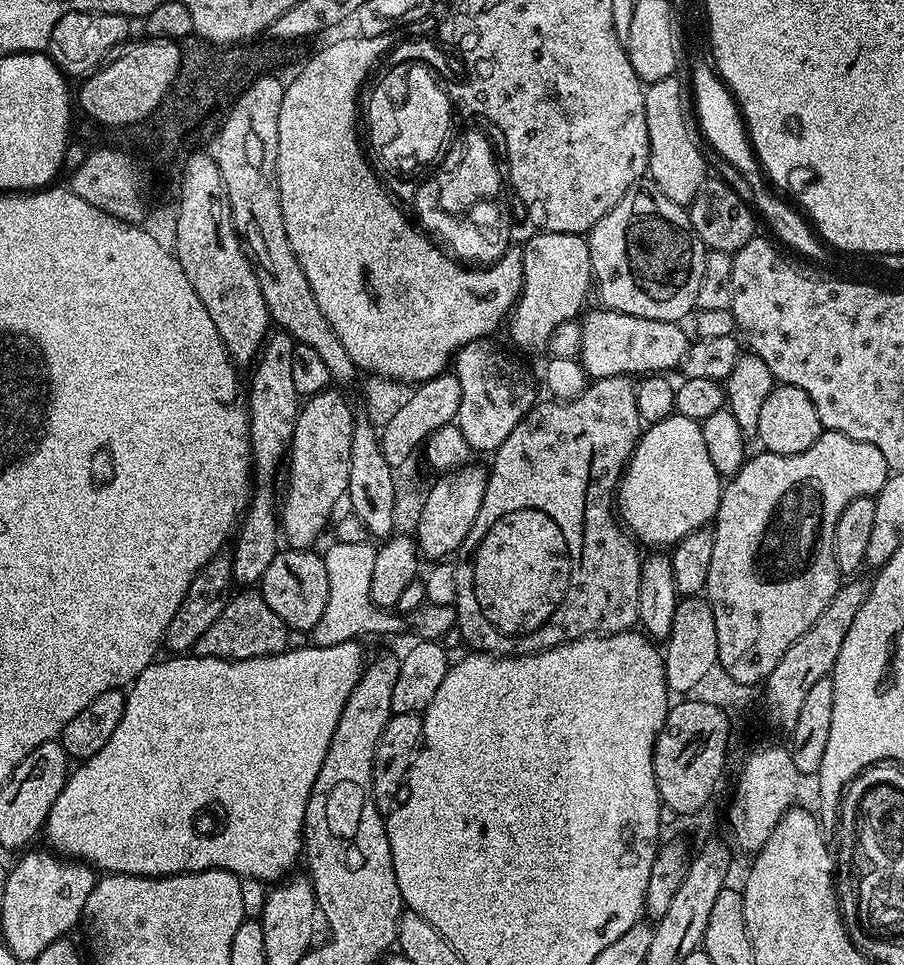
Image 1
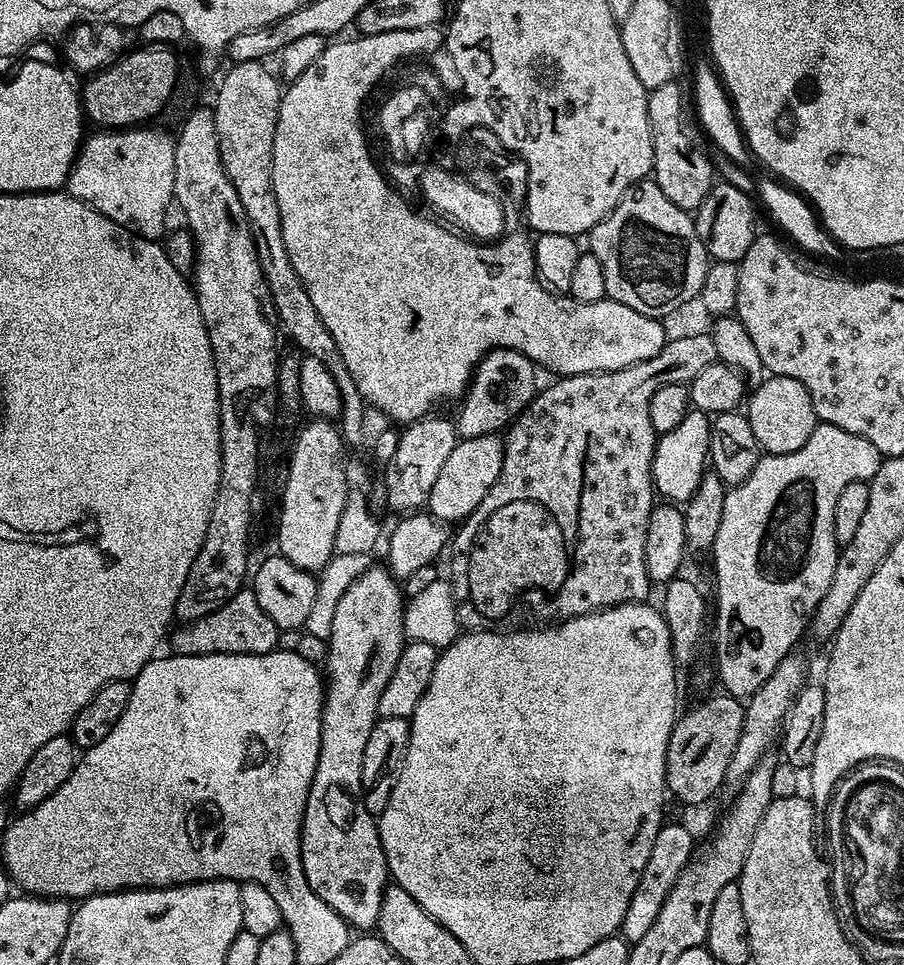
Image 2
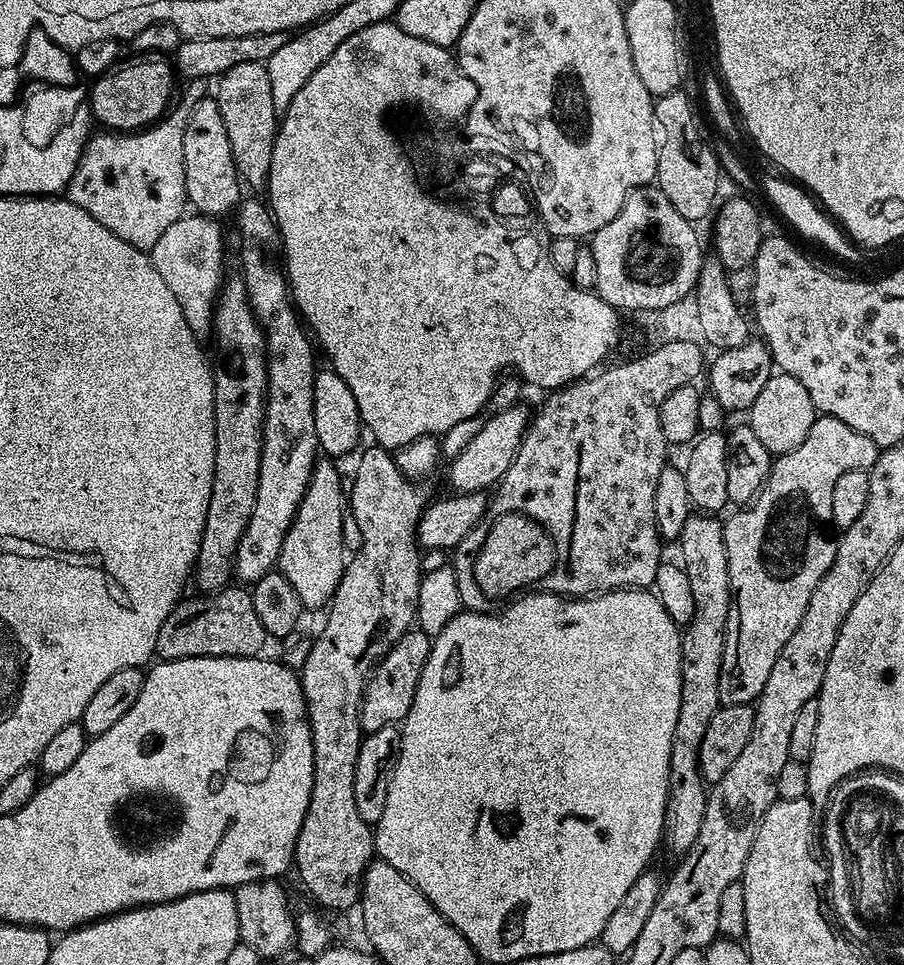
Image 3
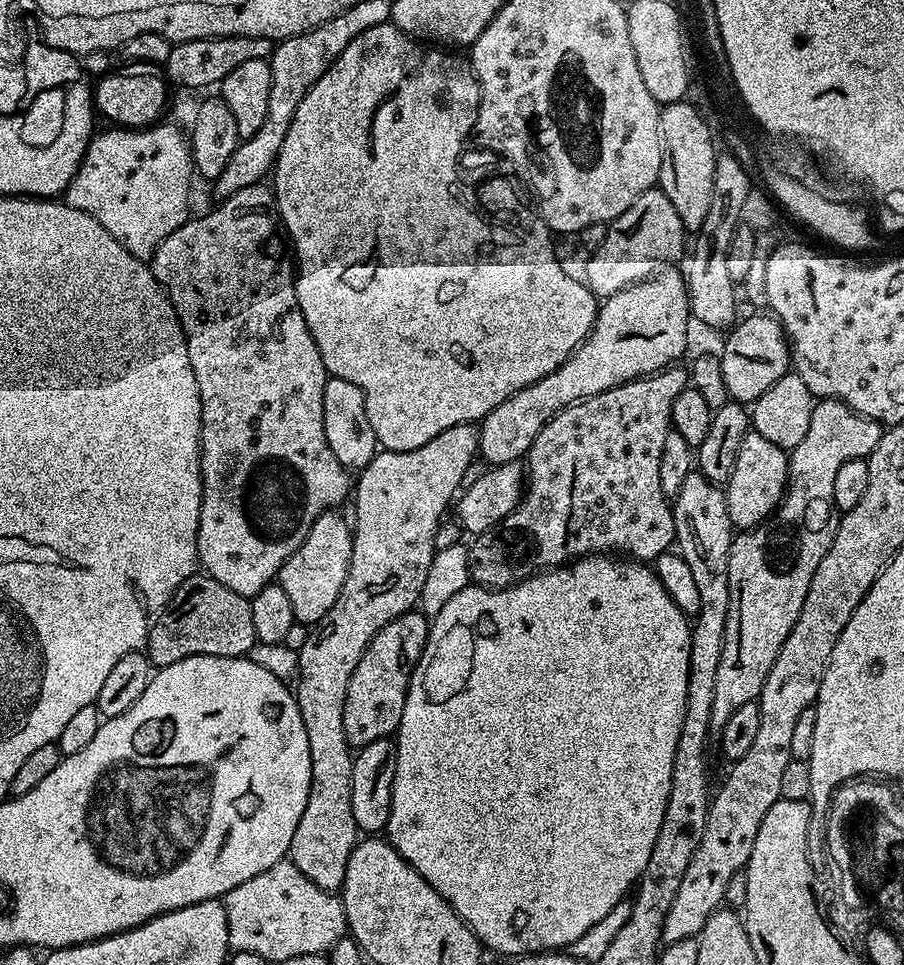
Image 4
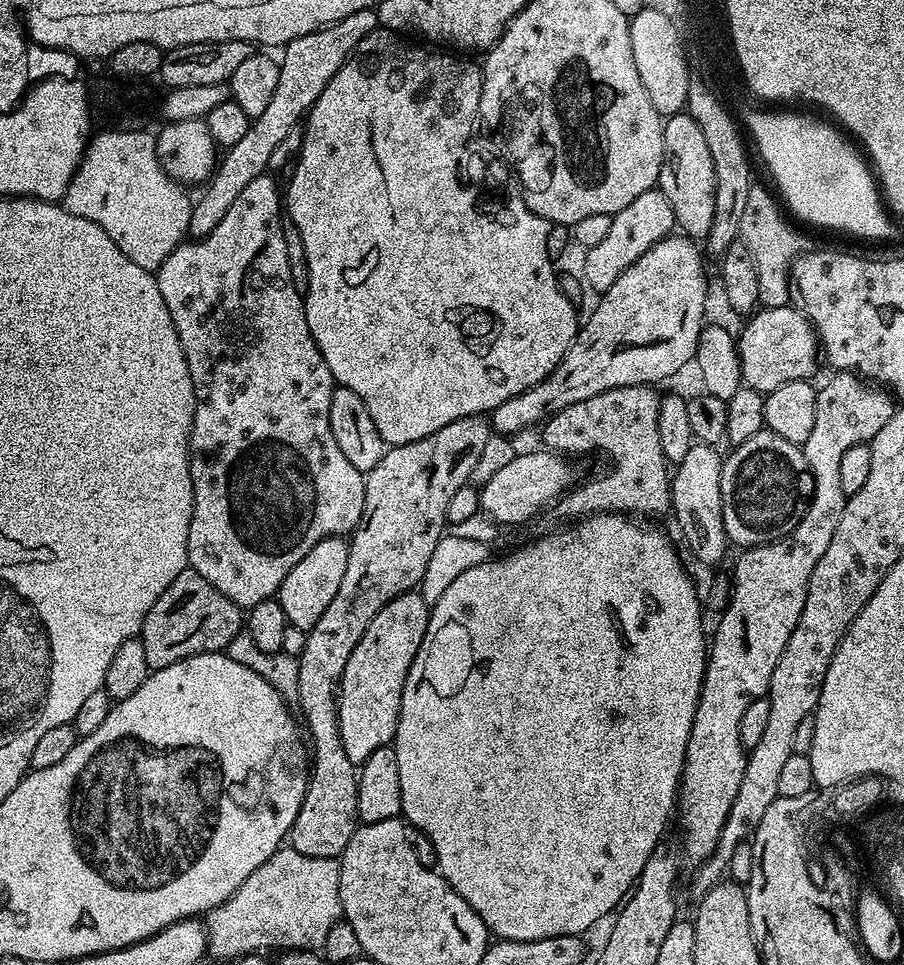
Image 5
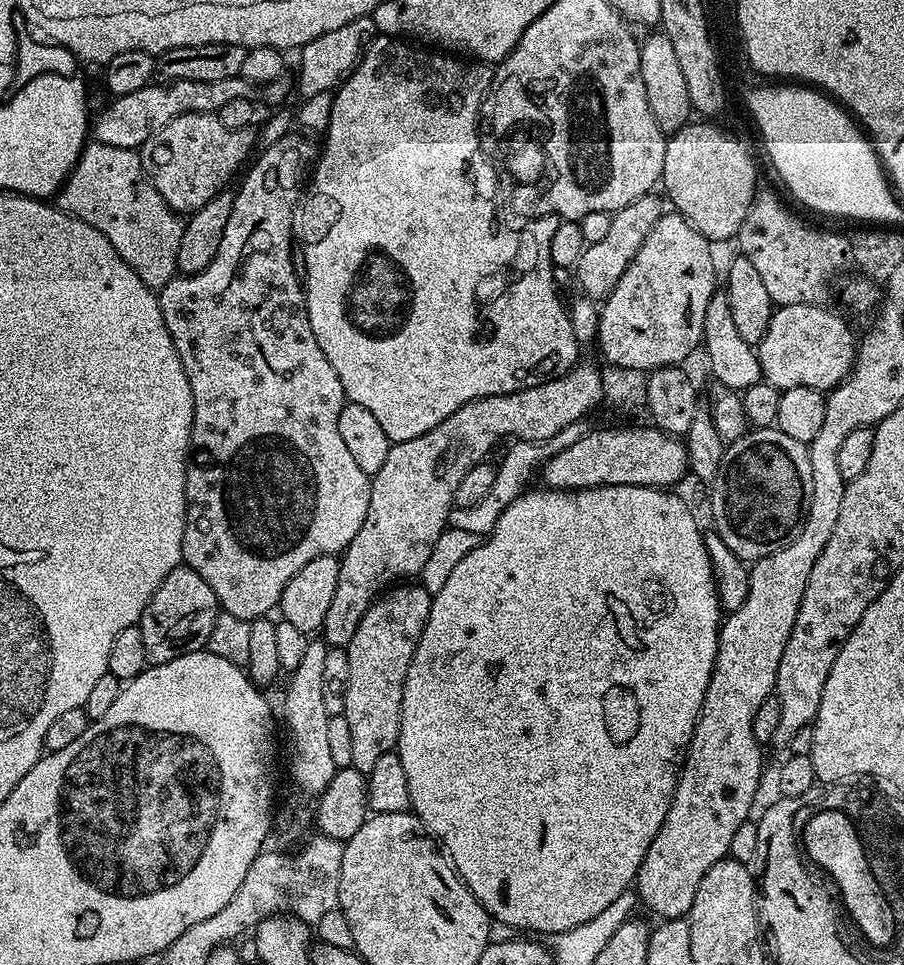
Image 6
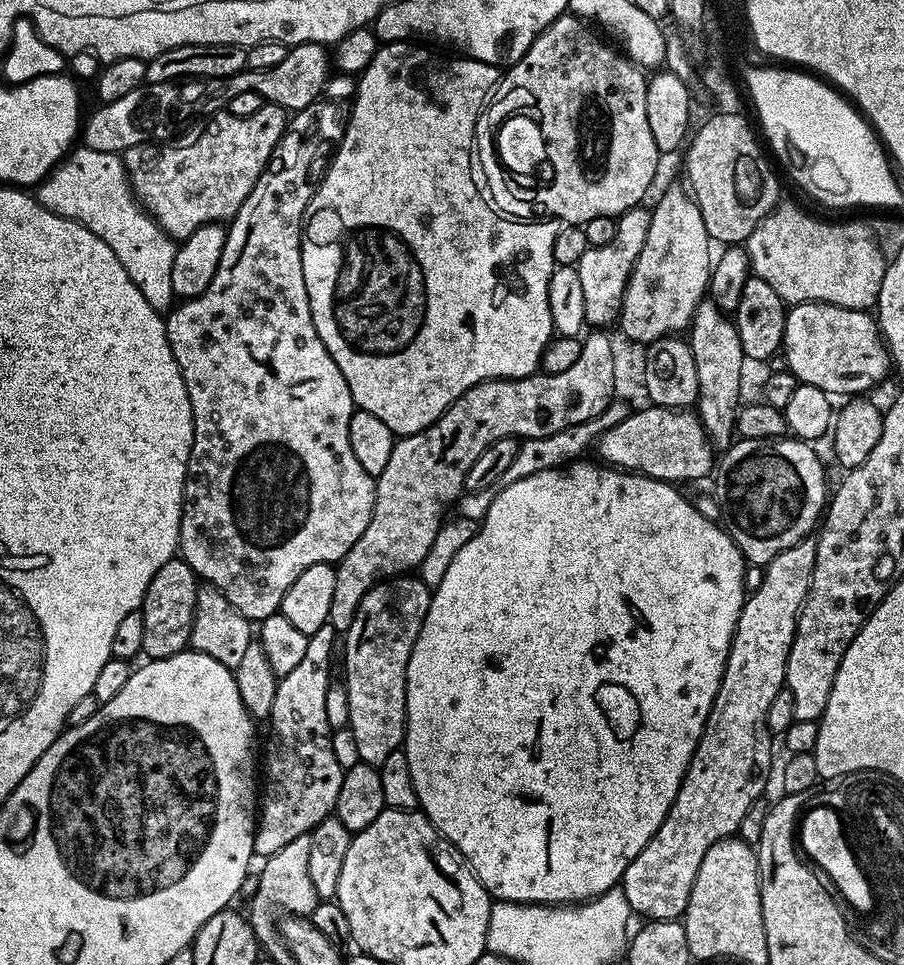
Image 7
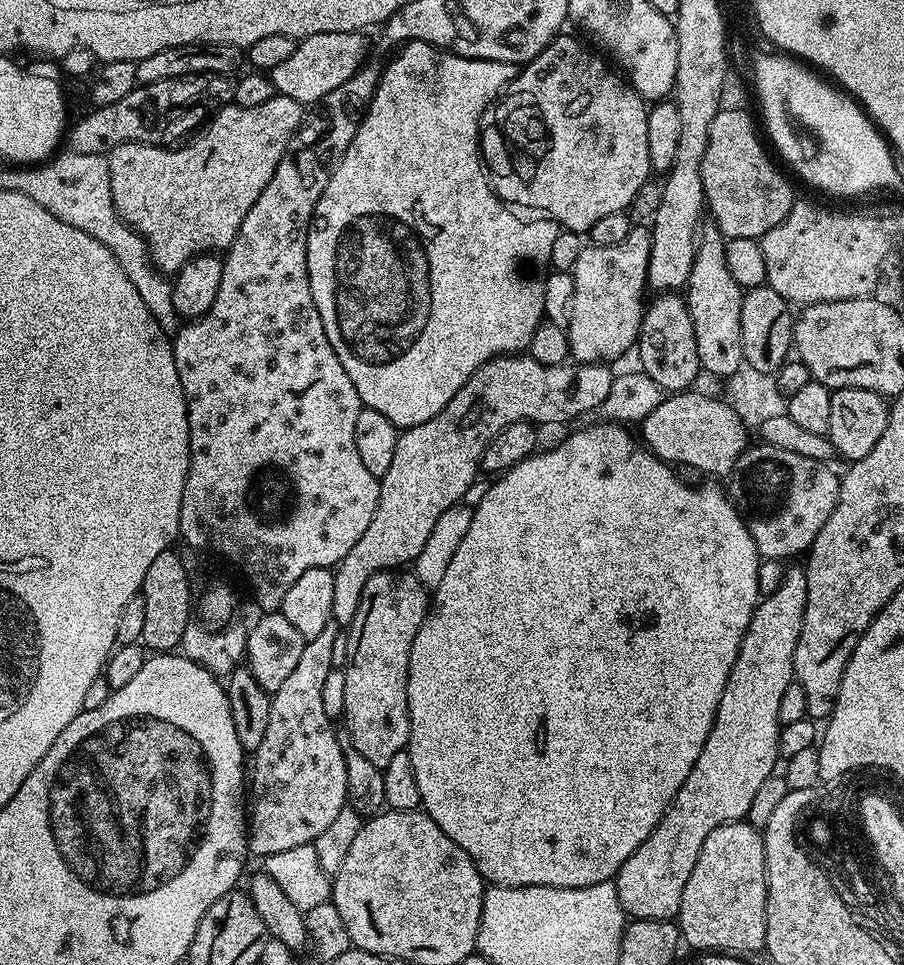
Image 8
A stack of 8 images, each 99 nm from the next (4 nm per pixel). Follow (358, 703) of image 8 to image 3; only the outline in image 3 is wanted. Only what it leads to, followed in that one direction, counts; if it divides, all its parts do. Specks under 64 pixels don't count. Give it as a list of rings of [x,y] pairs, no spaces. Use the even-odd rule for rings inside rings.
[[[410,630],[394,642],[394,646],[380,659],[364,688],[364,700],[360,703],[360,726],[365,733],[382,730],[382,726],[399,725],[414,702],[414,690],[418,678],[422,678],[422,666],[432,649],[433,637],[419,630]]]

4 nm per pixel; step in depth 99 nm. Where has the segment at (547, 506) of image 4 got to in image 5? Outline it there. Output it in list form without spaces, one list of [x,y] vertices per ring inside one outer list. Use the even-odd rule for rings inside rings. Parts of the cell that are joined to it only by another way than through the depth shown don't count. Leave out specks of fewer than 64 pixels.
[[[646,384],[622,386],[594,394],[594,398],[574,402],[574,406],[566,406],[566,410],[548,417],[542,428],[545,449],[561,453],[569,458],[588,456],[591,452],[601,452],[612,463],[608,476],[596,476],[593,480],[586,481],[585,484],[577,483],[560,497],[558,507],[562,515],[583,518],[595,516],[598,512],[619,512],[631,514],[636,518],[656,518],[652,516],[658,515],[659,512],[667,513],[671,509],[670,465],[662,454],[662,442],[658,438],[658,412],[662,396],[656,391],[655,387]]]

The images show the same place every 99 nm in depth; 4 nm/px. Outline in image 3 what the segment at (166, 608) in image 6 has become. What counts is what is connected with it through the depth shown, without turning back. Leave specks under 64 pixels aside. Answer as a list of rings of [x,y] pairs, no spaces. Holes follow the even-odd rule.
[[[247,587],[221,588],[211,594],[196,594],[193,600],[181,599],[174,611],[162,622],[162,630],[158,630],[158,642],[155,655],[161,661],[181,660],[195,656],[254,656],[259,657],[264,648],[266,633],[262,622],[258,622],[258,614],[254,614],[254,602],[251,591]]]

